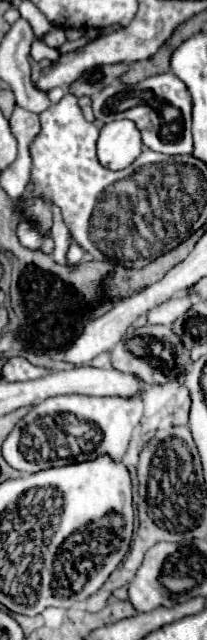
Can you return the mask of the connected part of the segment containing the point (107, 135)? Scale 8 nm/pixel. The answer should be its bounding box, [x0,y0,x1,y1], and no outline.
[98,119,142,171]

